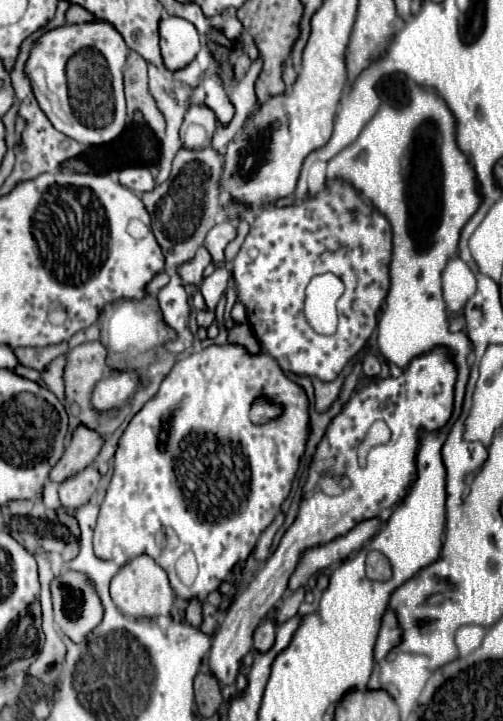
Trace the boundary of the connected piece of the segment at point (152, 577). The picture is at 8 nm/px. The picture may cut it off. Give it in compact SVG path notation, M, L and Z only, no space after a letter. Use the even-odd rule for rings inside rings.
M135 556L131 562L127 562L111 580L111 598L115 606L121 610L125 616L160 616L167 618L173 608L173 588L169 586L167 574L161 566L155 564L153 558L149 556Z

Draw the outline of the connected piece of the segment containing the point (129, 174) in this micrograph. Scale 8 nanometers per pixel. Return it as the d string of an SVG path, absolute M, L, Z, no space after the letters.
M143 166L123 168L123 170L119 172L119 182L121 182L123 186L127 186L129 190L137 192L137 194L149 192L149 190L153 190L153 186L155 186L149 168L143 168Z

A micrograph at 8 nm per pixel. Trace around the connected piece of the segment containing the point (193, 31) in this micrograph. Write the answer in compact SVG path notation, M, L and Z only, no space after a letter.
M163 18L159 24L159 34L161 58L167 70L177 72L187 68L201 50L197 28L183 18Z

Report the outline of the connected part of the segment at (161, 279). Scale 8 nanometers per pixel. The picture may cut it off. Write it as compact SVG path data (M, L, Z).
M161 272L154 276L154 278L147 284L146 293L147 294L157 294L160 289L168 284L170 280L170 275L166 272Z

